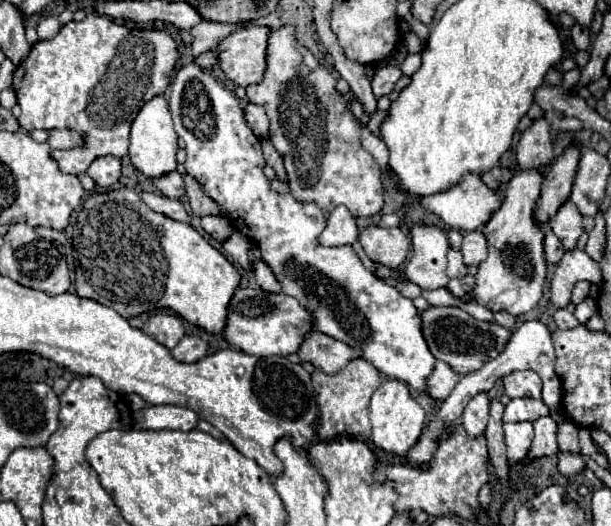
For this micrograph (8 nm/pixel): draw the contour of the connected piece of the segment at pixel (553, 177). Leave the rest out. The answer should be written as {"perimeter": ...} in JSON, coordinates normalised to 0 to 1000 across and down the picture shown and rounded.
{"perimeter":[[[935,276],[905,310],[905,317],[899,317],[899,325],[892,325],[889,348],[885,348],[885,371],[882,371],[876,401],[872,401],[876,424],[895,428],[899,416],[915,401],[915,394],[931,378],[948,298],[951,298],[948,279]]]}

